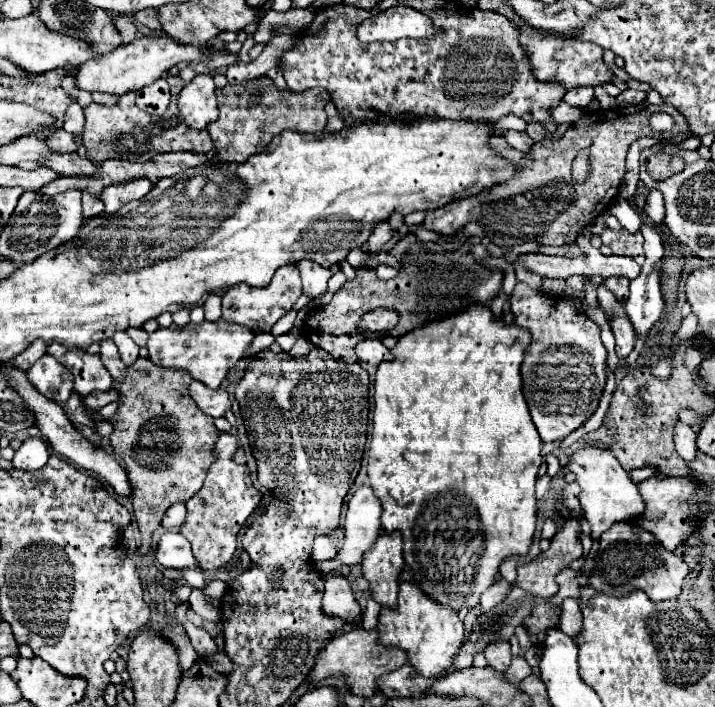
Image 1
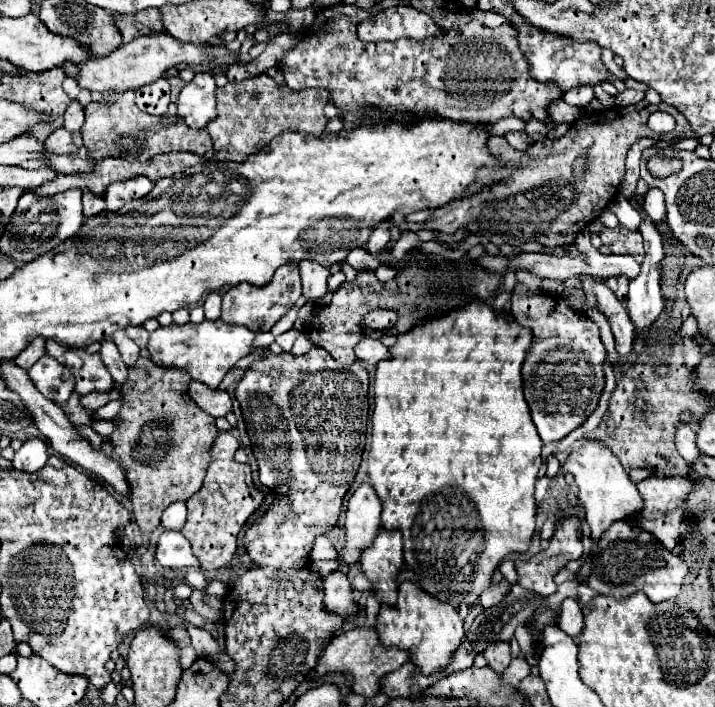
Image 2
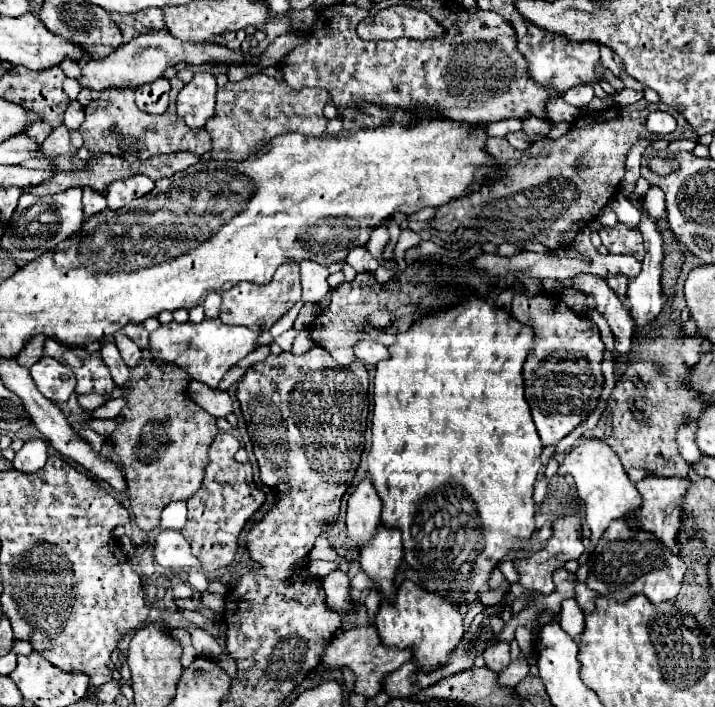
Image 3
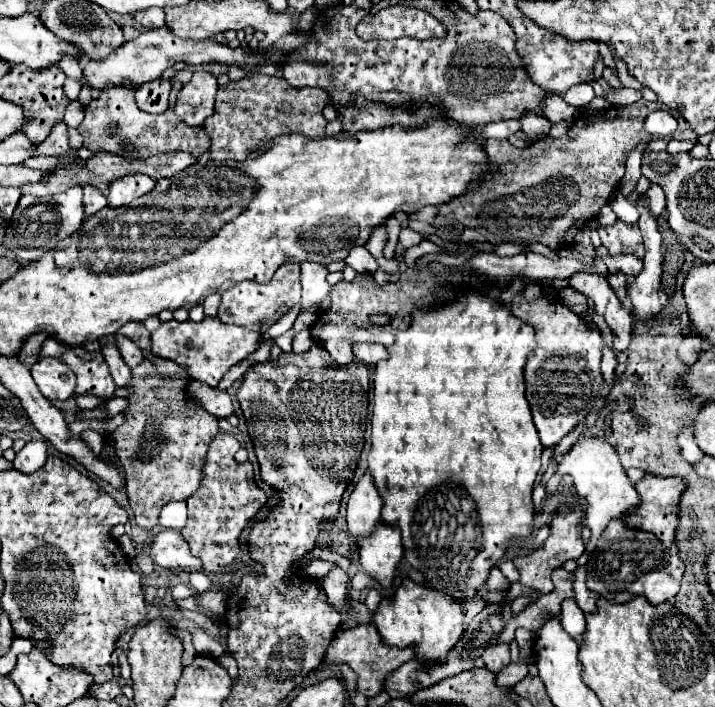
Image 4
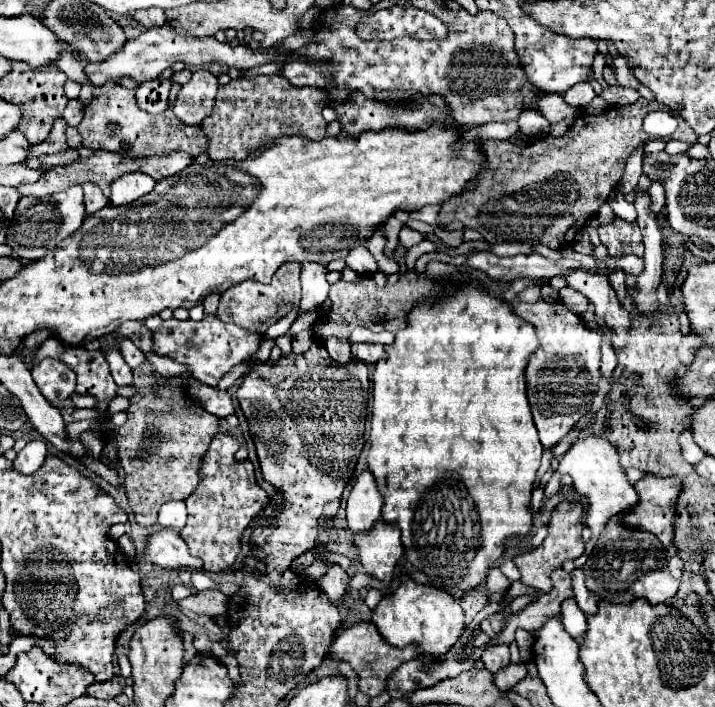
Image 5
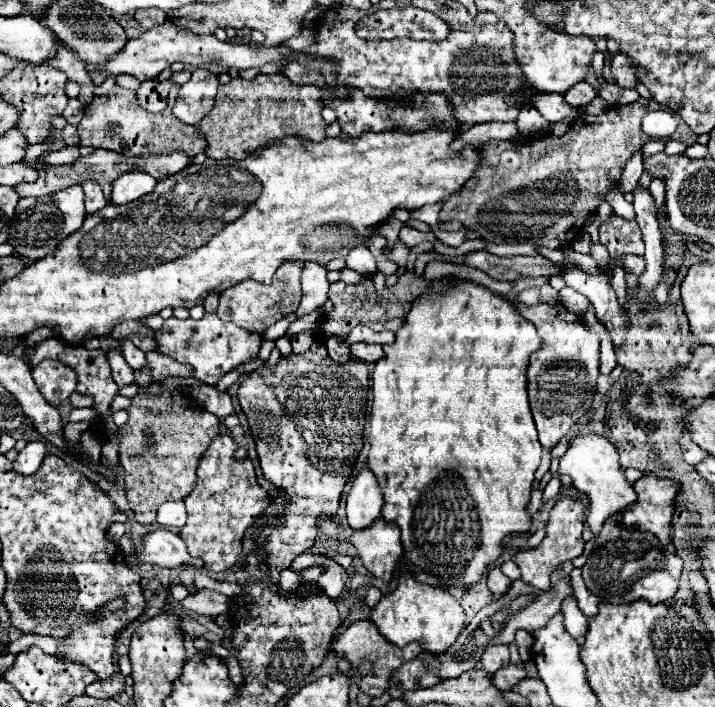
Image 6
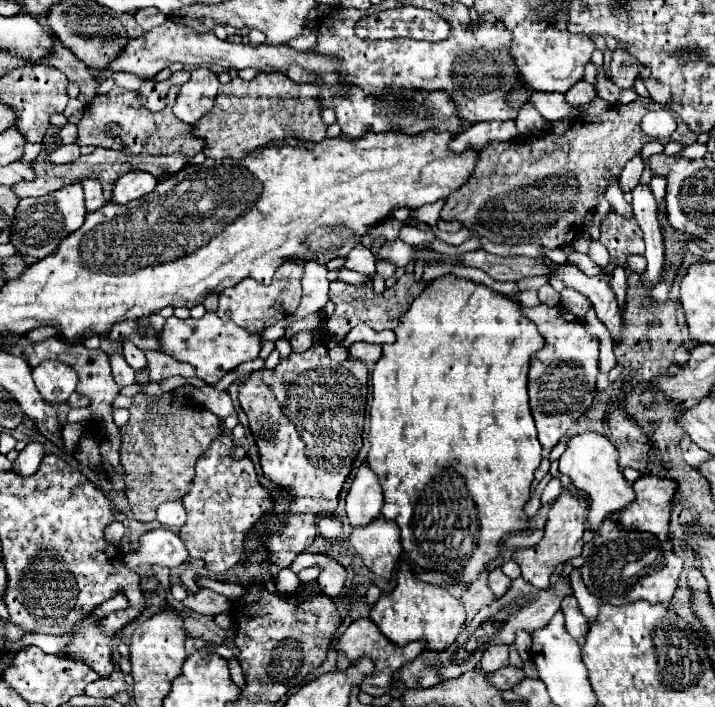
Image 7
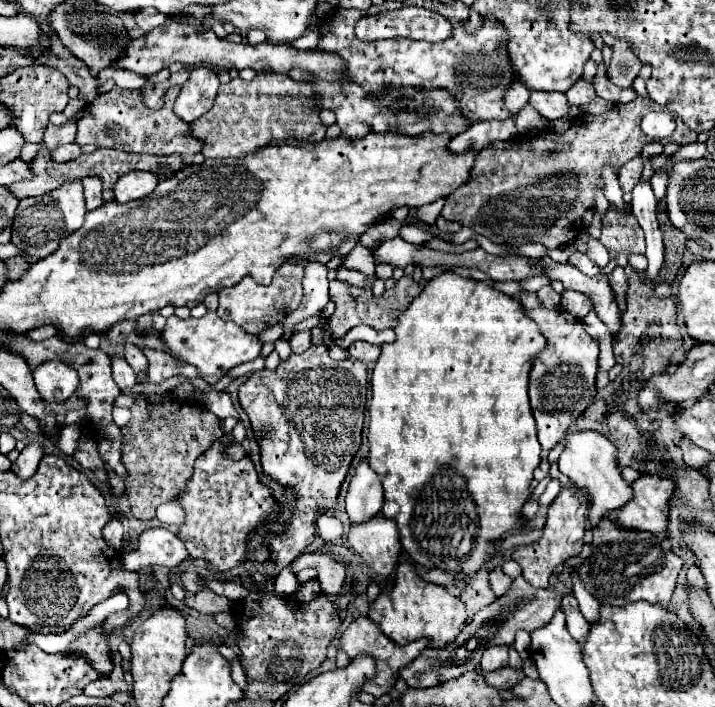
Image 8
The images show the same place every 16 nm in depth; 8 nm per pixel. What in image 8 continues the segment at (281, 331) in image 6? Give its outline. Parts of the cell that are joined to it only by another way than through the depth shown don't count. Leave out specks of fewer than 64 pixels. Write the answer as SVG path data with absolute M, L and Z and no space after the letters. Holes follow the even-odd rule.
M278 322L276 326L271 326L259 334L261 343L272 342L274 343L282 337L284 331L282 329L282 322Z

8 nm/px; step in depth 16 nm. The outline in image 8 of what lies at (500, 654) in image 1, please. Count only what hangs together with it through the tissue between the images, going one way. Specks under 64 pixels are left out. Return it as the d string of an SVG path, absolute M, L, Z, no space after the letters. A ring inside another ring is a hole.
M490 646L484 650L480 660L482 670L498 670L508 666L508 646Z

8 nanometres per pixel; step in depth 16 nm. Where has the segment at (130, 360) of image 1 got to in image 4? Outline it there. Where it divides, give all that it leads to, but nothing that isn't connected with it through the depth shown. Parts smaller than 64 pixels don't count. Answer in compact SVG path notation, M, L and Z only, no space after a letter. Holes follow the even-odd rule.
M118 334L118 336L116 336L116 342L118 342L118 350L120 350L124 362L126 362L130 368L136 368L136 364L140 364L140 360L144 360L142 350L140 350L132 340L128 340L128 338L124 338L124 336Z

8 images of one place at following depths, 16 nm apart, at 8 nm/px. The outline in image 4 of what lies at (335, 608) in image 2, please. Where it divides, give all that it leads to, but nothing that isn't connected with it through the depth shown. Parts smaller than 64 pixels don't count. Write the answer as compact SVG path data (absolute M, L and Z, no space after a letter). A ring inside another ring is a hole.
M334 566L324 578L320 578L320 588L326 592L328 596L328 602L336 608L342 608L344 602L346 602L346 596L348 596L348 574L340 568L340 566Z

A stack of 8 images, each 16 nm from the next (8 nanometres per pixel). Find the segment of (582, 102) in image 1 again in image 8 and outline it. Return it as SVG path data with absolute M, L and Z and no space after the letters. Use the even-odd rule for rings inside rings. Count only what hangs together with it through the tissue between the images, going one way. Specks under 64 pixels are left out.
M578 80L568 92L566 92L566 98L572 106L578 106L578 108L584 108L588 106L594 98L596 98L596 90L590 82L586 80Z

